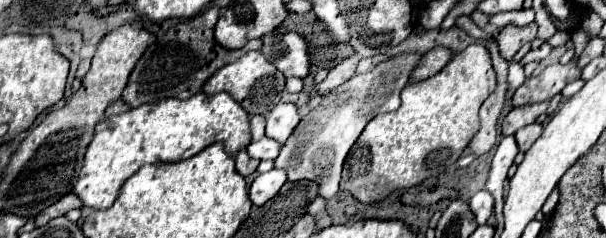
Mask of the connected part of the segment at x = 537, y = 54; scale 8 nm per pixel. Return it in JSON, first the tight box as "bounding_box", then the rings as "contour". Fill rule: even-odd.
{"bounding_box":[520,42,552,65],"contour":[[[544,42],[539,48],[530,50],[523,59],[521,59],[520,63],[525,65],[532,61],[541,61],[551,53],[551,50],[552,47],[547,42]]]}

